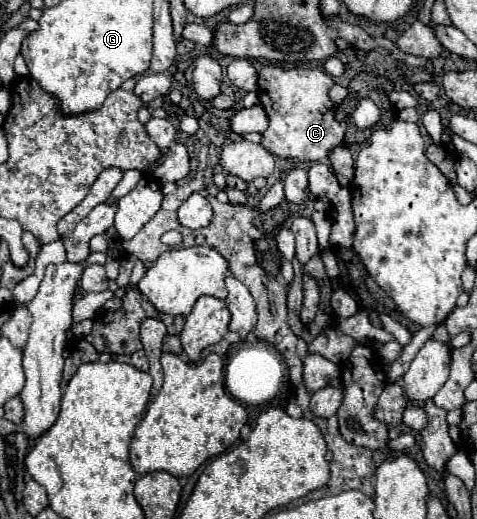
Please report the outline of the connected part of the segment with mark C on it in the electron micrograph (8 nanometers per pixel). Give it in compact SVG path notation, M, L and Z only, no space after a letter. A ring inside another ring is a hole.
M264 66L258 72L258 98L260 98L262 108L268 114L270 126L264 132L262 146L268 152L276 154L278 158L292 158L292 160L300 160L300 162L320 162L320 160L324 160L336 144L344 142L344 132L346 132L346 124L338 122L334 118L334 104L328 98L328 90L332 86L334 86L334 80L324 70L314 70L314 68L284 70L284 68L276 68L276 66Z

